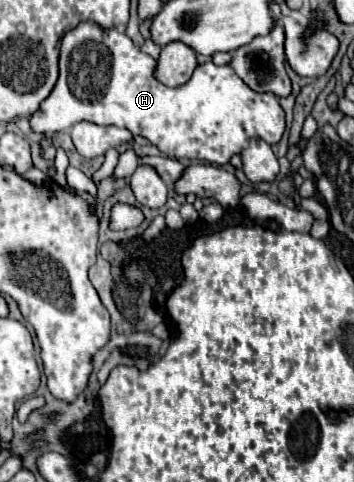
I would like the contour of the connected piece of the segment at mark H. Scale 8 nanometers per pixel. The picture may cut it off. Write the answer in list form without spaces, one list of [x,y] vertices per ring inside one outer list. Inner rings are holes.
[[[82,22],[80,26],[76,26],[74,30],[70,30],[70,32],[64,36],[64,40],[62,40],[60,78],[58,78],[52,94],[42,102],[40,110],[30,118],[30,128],[32,128],[32,132],[38,132],[38,134],[44,134],[44,132],[62,132],[62,130],[66,130],[66,128],[70,128],[70,126],[74,126],[76,122],[82,122],[82,120],[88,120],[88,122],[94,122],[94,124],[100,124],[100,126],[112,124],[112,126],[128,128],[134,136],[140,134],[140,136],[148,138],[154,146],[160,148],[160,152],[164,152],[164,154],[168,154],[168,156],[172,156],[172,158],[208,160],[210,164],[218,164],[218,166],[228,164],[232,154],[240,154],[242,148],[244,148],[246,142],[248,142],[248,136],[250,136],[250,138],[264,138],[268,144],[276,144],[276,142],[282,138],[282,134],[284,134],[284,110],[280,112],[278,98],[276,98],[274,94],[256,94],[256,92],[252,92],[252,90],[236,76],[236,72],[234,72],[230,66],[216,66],[216,64],[212,64],[212,62],[200,64],[200,68],[194,70],[192,78],[190,78],[186,84],[176,86],[176,88],[168,88],[168,86],[160,84],[160,82],[154,78],[154,68],[156,68],[156,60],[154,60],[152,56],[148,56],[148,54],[142,54],[140,48],[136,48],[134,42],[132,42],[126,34],[122,34],[122,32],[118,32],[118,30],[102,30],[100,26],[96,26],[96,24],[92,24],[92,22]]]

